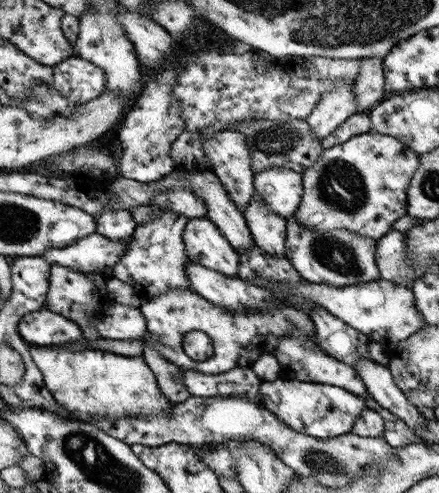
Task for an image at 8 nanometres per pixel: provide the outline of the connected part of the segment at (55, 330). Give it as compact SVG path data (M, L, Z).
M46 308L23 314L17 324L17 333L28 345L46 346L82 340L81 330L59 314Z

